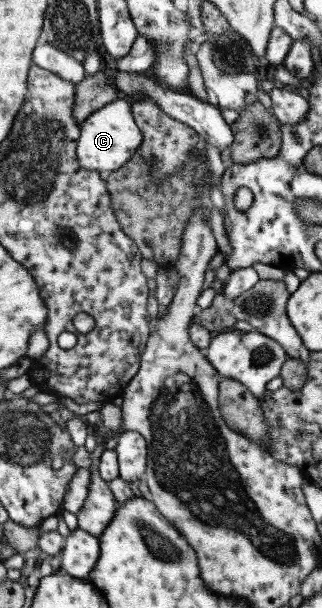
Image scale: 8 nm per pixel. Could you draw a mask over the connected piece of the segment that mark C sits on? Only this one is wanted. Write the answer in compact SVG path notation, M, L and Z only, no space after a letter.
M118 97L111 103L96 109L80 124L80 134L76 139L75 157L78 164L85 169L95 170L103 175L114 172L134 154L141 143L142 135L135 125L130 101Z

